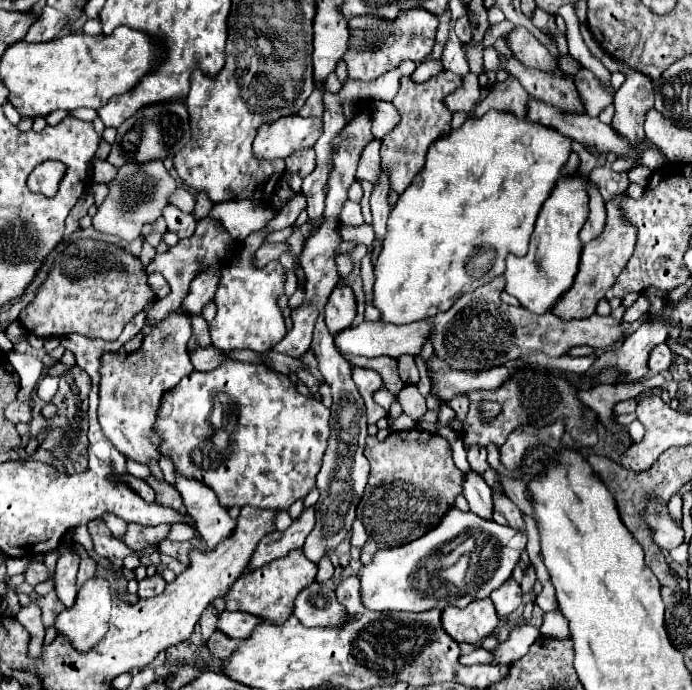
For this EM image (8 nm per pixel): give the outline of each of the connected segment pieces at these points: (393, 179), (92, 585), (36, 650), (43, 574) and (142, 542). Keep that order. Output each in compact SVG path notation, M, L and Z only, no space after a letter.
M442 71L424 83L414 83L410 77L400 79L400 91L392 103L398 109L402 119L382 139L382 149L380 149L382 165L390 167L390 185L398 195L402 195L406 191L406 187L414 181L414 177L422 171L422 167L426 163L428 147L434 141L438 141L438 137L450 133L452 113L446 109L444 99L460 85L462 85L462 77L458 77L450 71Z
M92 577L88 579L76 595L76 601L70 609L64 609L58 617L56 617L56 629L60 633L64 633L66 637L70 637L70 641L74 643L74 647L84 653L90 647L94 647L94 643L98 643L102 639L102 635L108 631L108 619L110 619L110 601L112 601L112 593L110 593L110 583L106 579L100 577Z
M35 602L22 606L16 618L30 633L31 638L28 645L30 658L38 659L42 653L45 637L40 607Z
M30 563L24 575L26 575L26 583L30 583L30 585L34 587L34 585L38 585L38 583L42 583L42 581L48 581L50 571L46 569L44 563Z
M128 523L126 539L122 539L132 551L142 551L146 547L158 545L170 531L170 525L158 525L158 527L140 527Z

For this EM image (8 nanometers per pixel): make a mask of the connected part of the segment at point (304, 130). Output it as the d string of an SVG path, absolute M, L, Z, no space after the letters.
M290 115L262 125L254 139L254 155L262 159L284 159L296 149L314 147L322 135L322 119Z

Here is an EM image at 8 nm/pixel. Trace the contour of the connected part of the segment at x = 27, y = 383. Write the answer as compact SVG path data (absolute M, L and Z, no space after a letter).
M16 349L8 353L8 361L14 367L14 371L20 375L20 393L18 393L18 399L24 401L24 403L28 403L28 399L32 395L32 389L38 383L44 365L36 357L18 353Z

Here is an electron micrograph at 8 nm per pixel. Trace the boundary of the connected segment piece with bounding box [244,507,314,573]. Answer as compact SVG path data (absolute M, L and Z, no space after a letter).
M310 507L310 509L304 509L302 517L296 519L286 531L272 531L270 535L266 535L258 543L244 573L250 573L258 567L264 567L266 563L280 559L294 549L302 549L302 545L312 529L314 529L314 509Z

